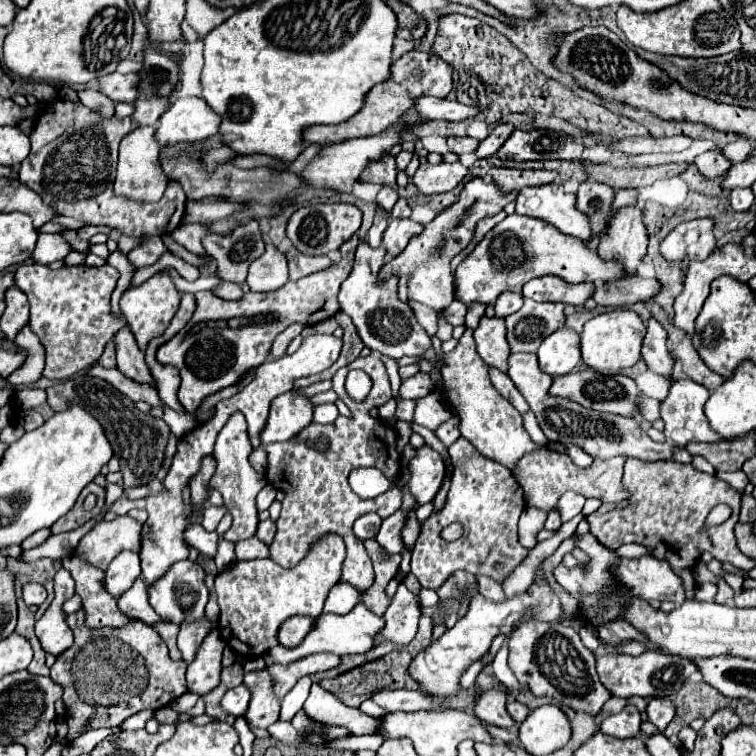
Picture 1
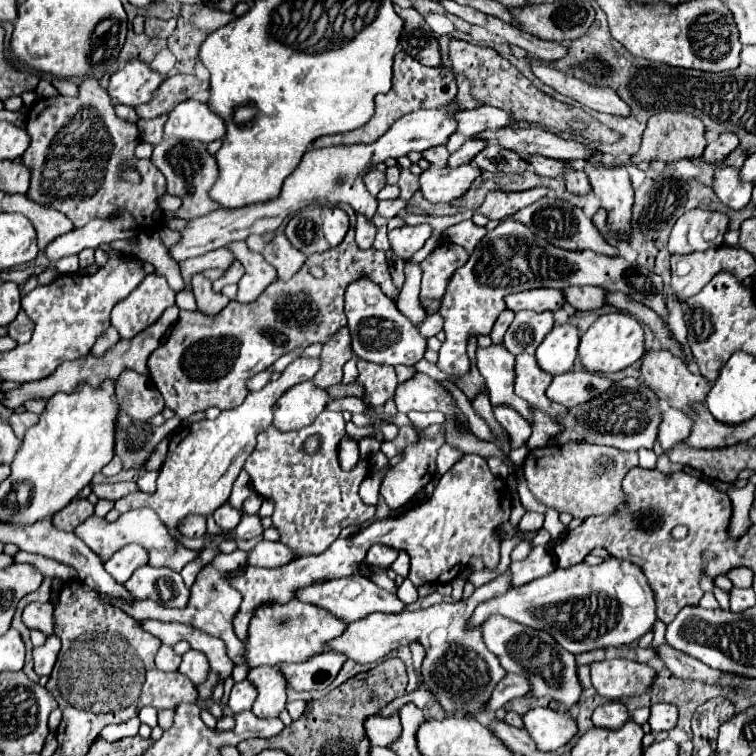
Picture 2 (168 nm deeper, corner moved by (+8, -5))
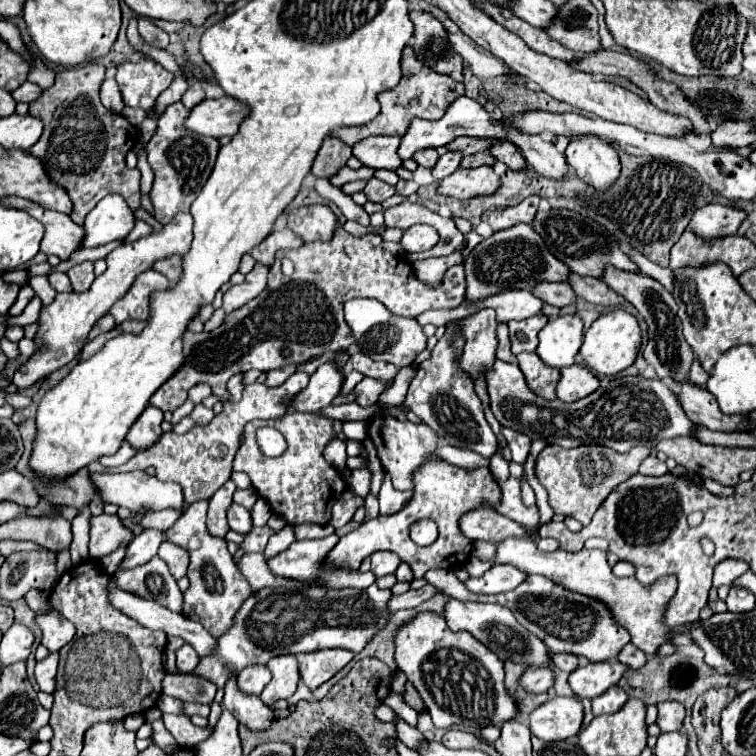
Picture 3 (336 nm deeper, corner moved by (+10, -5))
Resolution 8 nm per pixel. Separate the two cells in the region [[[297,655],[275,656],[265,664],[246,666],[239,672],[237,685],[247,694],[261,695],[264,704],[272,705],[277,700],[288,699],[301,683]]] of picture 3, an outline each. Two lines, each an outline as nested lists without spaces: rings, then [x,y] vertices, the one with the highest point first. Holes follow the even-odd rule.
[[[283,655],[275,656],[267,662],[267,667],[272,671],[272,678],[269,684],[264,688],[261,700],[264,704],[272,705],[277,700],[288,699],[291,700],[291,697],[297,691],[298,684],[301,683],[299,662],[297,662],[297,655]]]
[[[256,663],[246,666],[236,677],[237,685],[244,693],[262,695],[272,678],[272,671],[267,665]]]

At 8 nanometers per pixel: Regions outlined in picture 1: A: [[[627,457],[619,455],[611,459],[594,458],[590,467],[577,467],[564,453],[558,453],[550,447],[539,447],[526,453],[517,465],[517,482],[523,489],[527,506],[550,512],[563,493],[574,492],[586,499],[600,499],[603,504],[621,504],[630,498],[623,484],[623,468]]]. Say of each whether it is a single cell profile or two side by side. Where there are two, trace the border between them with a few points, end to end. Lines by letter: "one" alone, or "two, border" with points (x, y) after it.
A: one

